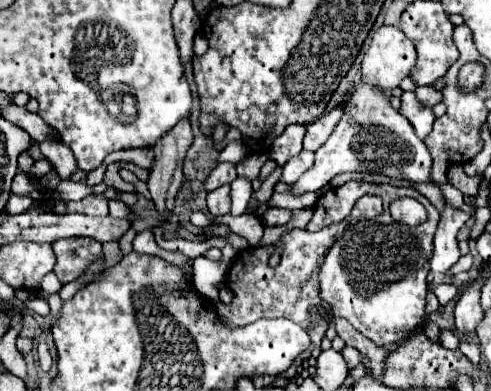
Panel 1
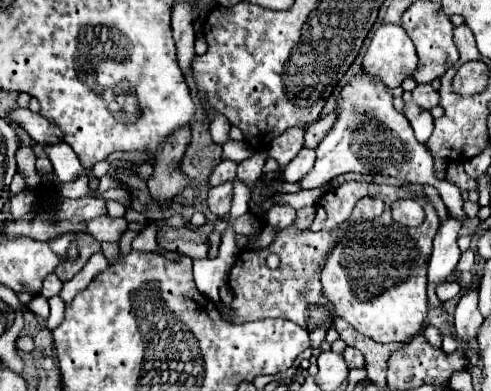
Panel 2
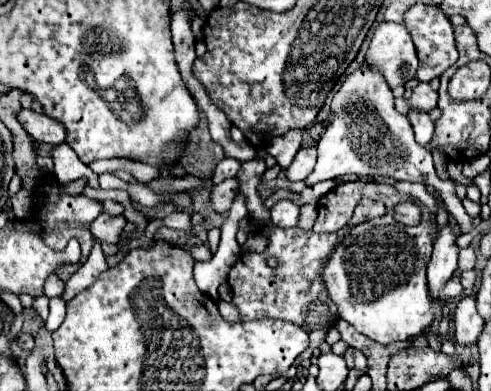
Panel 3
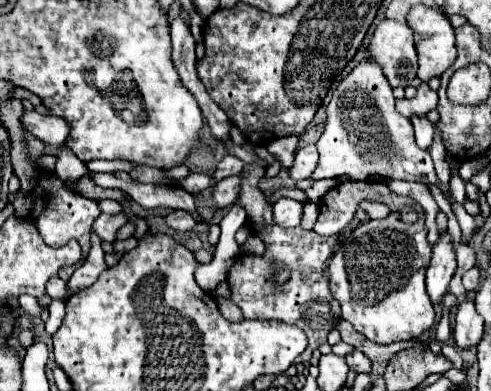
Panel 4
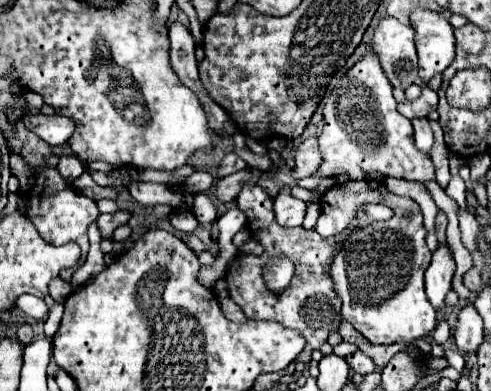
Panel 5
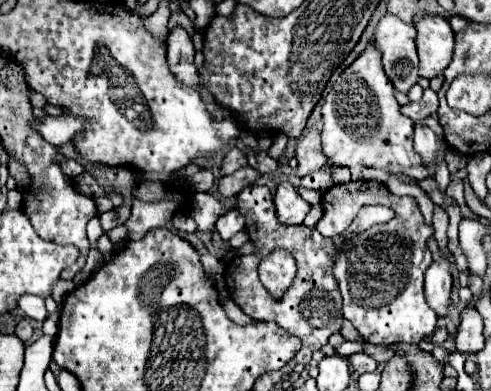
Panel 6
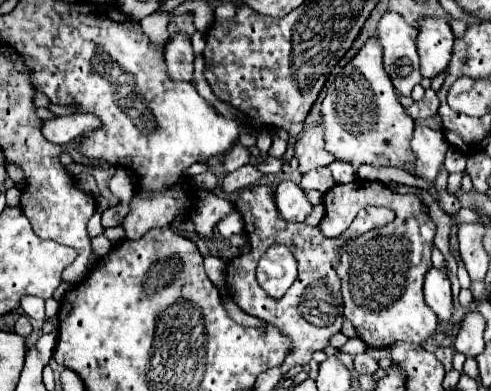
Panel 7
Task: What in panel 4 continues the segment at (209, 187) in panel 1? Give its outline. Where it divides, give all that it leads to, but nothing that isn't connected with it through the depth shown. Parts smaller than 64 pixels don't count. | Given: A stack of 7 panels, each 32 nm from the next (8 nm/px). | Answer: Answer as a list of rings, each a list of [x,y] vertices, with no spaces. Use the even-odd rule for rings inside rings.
[[[226,154],[226,156],[222,158],[222,162],[218,164],[216,172],[214,172],[214,180],[216,180],[216,182],[220,182],[220,180],[224,180],[226,176],[240,174],[240,172],[242,172],[242,168],[244,168],[244,162],[242,162],[242,160],[238,160],[236,156]]]

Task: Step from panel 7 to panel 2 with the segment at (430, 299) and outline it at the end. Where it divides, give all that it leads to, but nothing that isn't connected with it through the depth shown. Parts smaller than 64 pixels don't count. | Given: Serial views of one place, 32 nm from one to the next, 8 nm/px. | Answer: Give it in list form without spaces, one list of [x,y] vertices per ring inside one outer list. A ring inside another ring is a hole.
[[[448,212],[446,220],[440,222],[440,228],[434,238],[434,252],[428,264],[428,282],[442,284],[458,264],[460,248],[456,244],[458,230],[462,228],[462,220]]]

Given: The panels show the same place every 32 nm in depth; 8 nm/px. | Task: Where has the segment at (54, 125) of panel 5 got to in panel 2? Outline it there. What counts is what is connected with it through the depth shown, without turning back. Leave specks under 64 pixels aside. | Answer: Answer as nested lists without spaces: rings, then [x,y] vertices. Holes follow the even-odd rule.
[[[14,108],[10,110],[8,118],[12,122],[16,122],[18,126],[22,126],[30,138],[38,144],[56,144],[62,140],[62,132],[60,128],[54,128],[54,124],[50,124],[48,120],[44,120],[40,114],[30,112],[28,108]]]

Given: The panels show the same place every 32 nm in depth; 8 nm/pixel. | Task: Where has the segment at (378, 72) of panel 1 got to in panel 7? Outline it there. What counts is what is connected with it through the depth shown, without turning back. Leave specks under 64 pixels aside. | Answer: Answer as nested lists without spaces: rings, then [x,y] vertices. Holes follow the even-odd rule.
[[[386,12],[378,22],[376,38],[384,50],[384,70],[394,88],[404,96],[410,96],[412,88],[422,80],[416,36],[418,28],[406,24],[406,20],[396,12]]]

